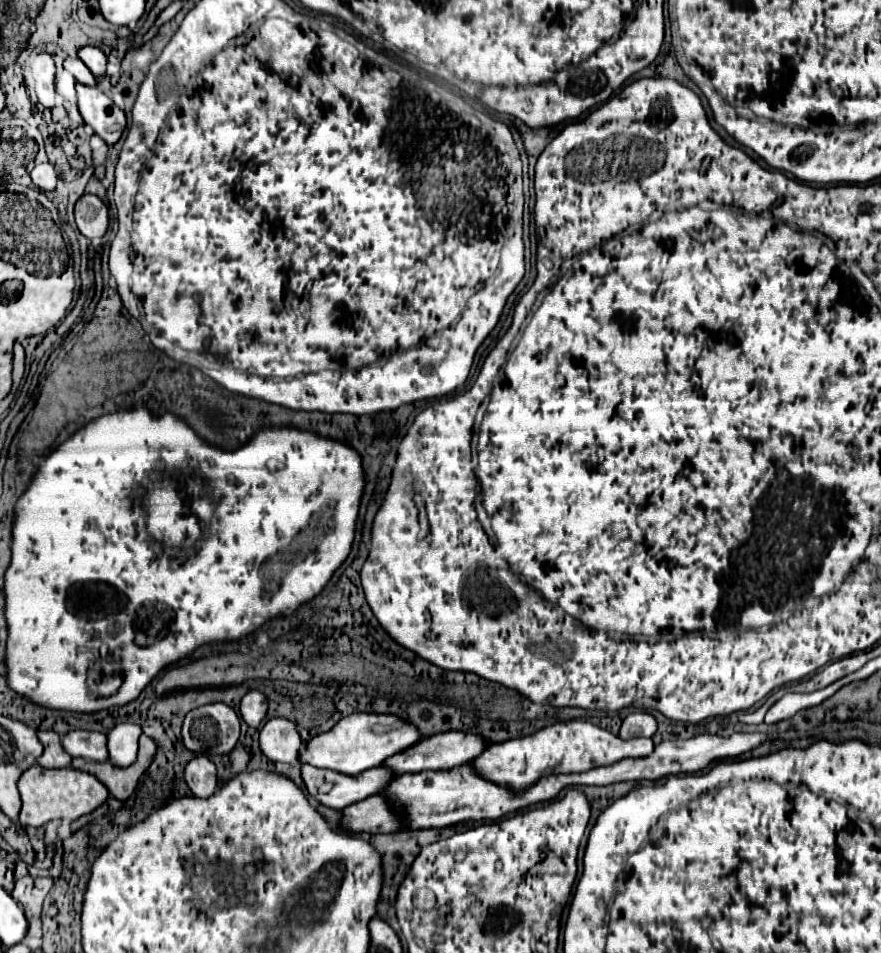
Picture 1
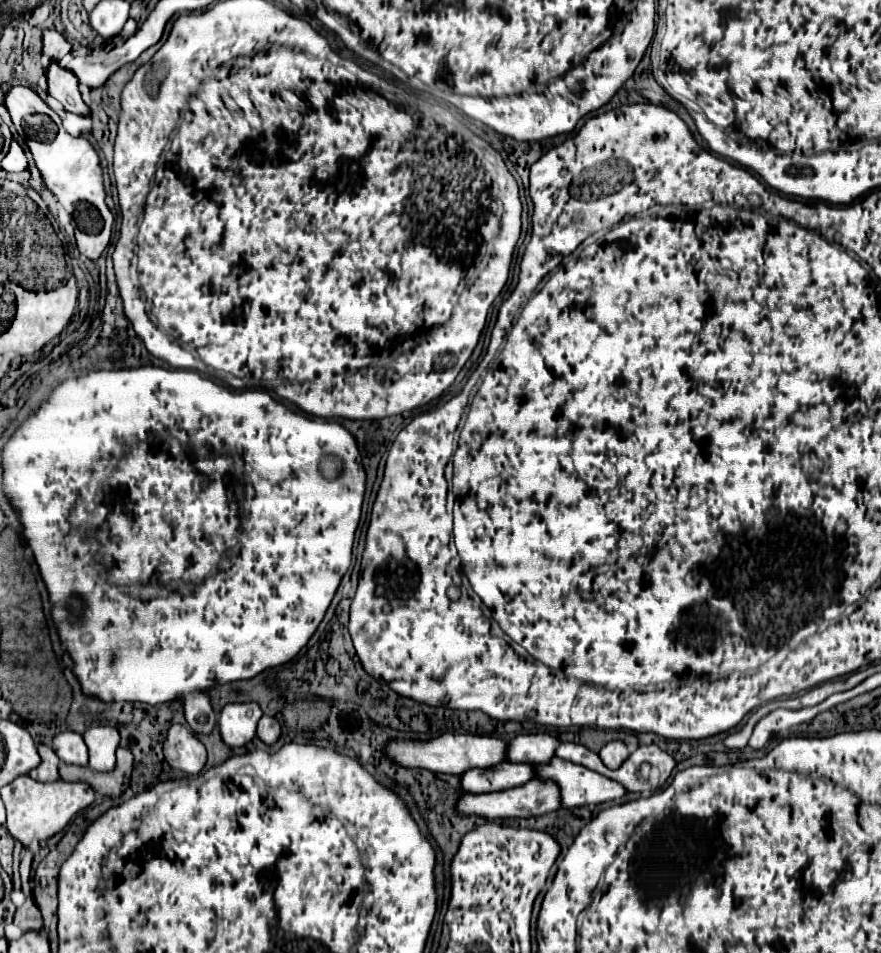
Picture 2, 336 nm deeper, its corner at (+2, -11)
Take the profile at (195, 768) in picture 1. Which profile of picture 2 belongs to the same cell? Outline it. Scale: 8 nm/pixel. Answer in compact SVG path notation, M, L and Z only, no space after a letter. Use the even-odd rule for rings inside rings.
M173 725L169 729L163 751L167 763L185 775L199 775L207 763L203 743L183 725Z

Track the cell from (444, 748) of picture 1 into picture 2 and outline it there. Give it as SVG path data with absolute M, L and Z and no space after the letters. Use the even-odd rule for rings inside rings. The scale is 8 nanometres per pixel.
M547 733L517 735L507 743L505 761L509 763L547 763L553 757L557 739Z

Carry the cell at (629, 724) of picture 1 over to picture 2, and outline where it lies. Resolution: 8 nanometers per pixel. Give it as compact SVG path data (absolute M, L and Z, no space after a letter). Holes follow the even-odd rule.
M611 741L599 751L599 757L609 769L617 769L629 757L629 749L623 741Z

